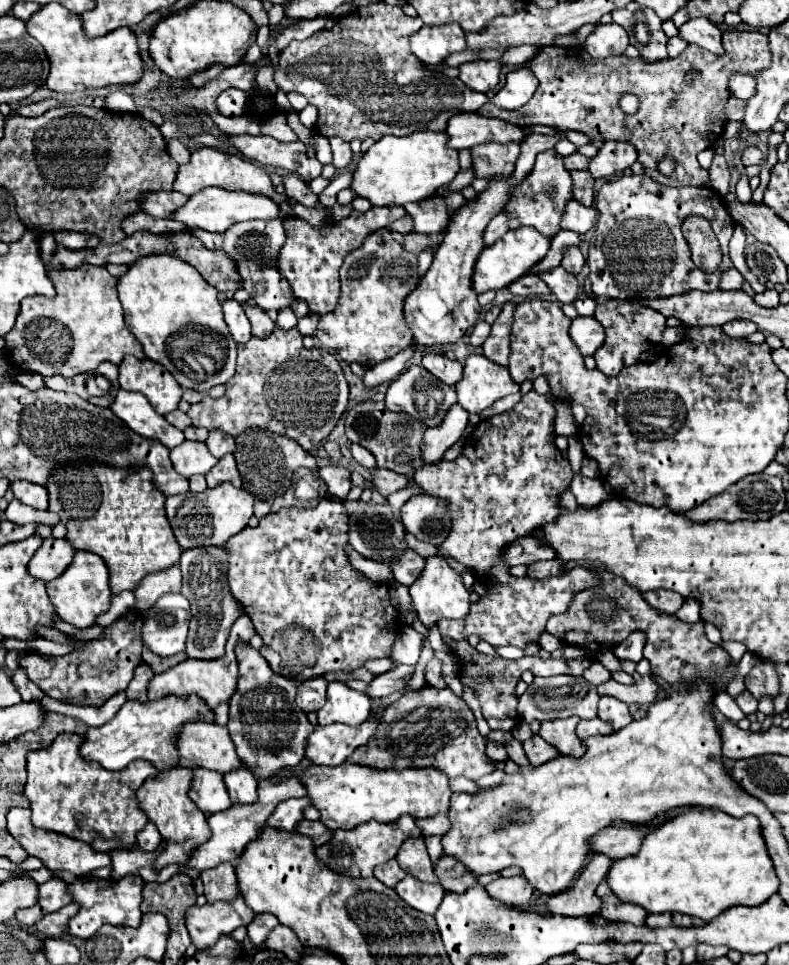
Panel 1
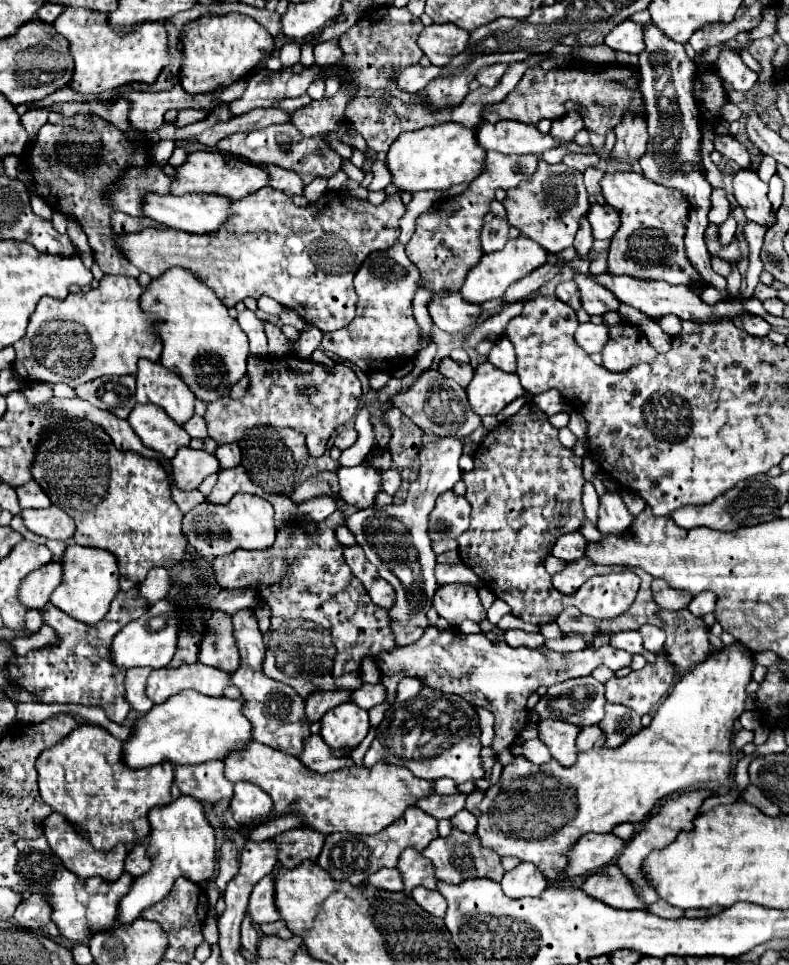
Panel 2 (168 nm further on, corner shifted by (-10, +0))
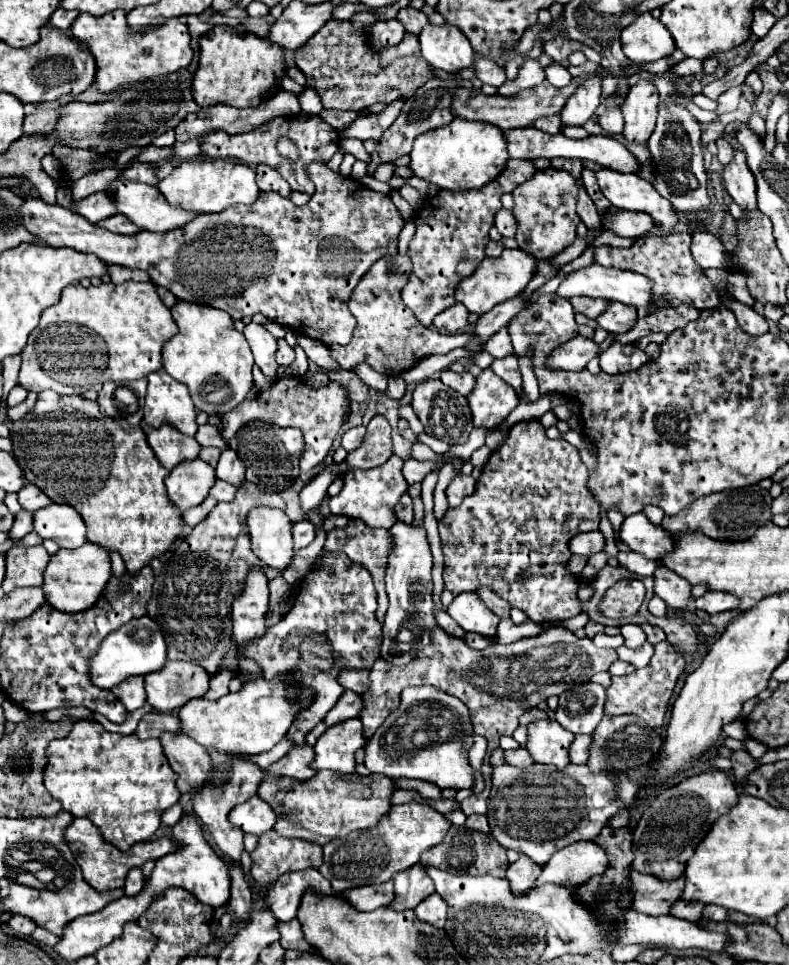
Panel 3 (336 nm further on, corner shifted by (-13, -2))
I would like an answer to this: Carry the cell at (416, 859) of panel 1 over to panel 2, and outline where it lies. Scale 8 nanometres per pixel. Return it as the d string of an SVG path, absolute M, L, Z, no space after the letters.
M404 849L404 853L398 859L396 869L400 871L402 881L404 881L404 895L410 895L412 889L418 885L426 889L436 887L432 863L426 857L422 857L422 853L416 849Z

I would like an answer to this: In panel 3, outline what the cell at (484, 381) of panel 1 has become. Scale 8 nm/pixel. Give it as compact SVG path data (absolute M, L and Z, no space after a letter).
M483 369L467 401L477 427L495 427L519 405L519 395L491 369Z

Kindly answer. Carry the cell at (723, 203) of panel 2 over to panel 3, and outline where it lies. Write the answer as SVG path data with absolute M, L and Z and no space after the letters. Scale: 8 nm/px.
M697 231L693 235L691 253L701 269L727 269L731 261L721 239L707 231Z

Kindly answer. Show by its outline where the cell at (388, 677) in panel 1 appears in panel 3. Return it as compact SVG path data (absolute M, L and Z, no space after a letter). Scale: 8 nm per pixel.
M345 691L345 695L337 701L337 705L325 715L325 723L327 723L327 727L331 727L345 719L353 719L353 717L357 717L359 709L363 709L361 695L357 695L355 691Z

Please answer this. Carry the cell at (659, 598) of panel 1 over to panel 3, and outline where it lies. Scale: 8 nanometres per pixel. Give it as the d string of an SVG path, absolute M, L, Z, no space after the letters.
M657 567L653 577L655 595L661 597L671 609L683 609L691 601L691 585L677 573L669 571L667 567Z

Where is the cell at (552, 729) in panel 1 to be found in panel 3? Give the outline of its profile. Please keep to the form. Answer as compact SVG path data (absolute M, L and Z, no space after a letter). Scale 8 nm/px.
M551 719L533 721L527 729L531 733L531 743L527 741L527 749L535 763L549 763L557 769L565 769L571 763L567 757L567 747L571 745L571 739L575 739L571 731L559 727L559 723Z

